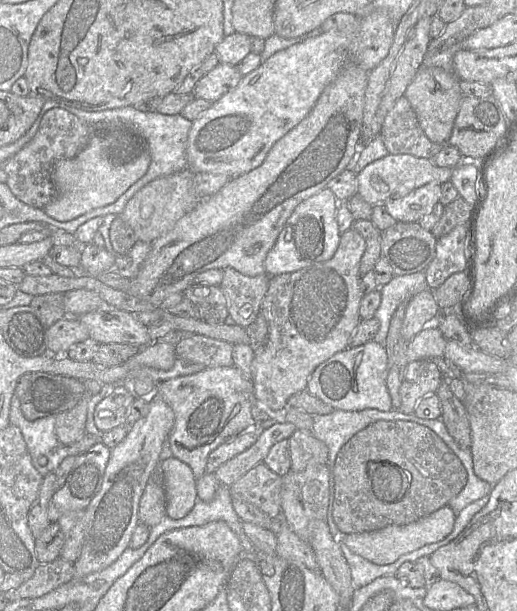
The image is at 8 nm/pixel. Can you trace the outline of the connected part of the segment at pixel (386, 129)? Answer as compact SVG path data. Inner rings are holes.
M405 95L386 115L379 136L390 154L409 154L429 160L448 144L428 139Z

